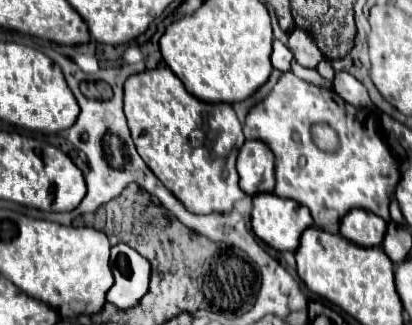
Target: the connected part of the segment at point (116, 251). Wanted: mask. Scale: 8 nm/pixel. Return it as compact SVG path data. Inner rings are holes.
M119 243L111 247L111 269L115 275L115 285L107 291L107 301L119 309L135 307L149 289L149 261L129 245Z

